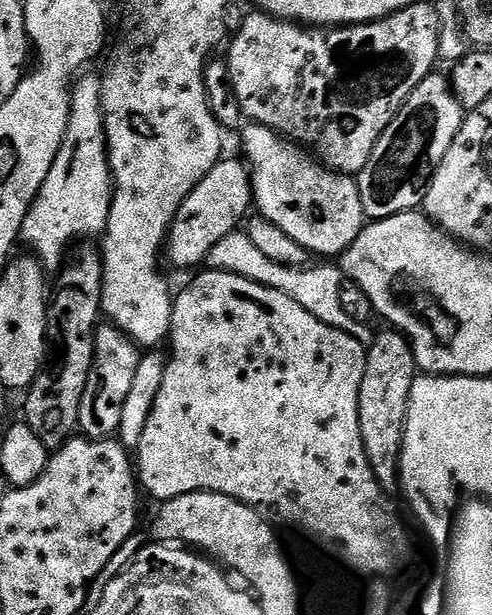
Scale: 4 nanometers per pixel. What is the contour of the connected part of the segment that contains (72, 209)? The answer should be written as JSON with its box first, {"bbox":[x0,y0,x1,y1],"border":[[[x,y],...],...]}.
{"bbox":[21,76,113,271],"border":[[[80,76],[72,88],[65,139],[57,151],[57,159],[53,159],[53,167],[49,167],[49,175],[45,175],[41,191],[25,215],[21,234],[31,248],[28,250],[48,271],[58,270],[76,243],[98,238],[107,231],[113,178],[111,161],[107,158],[103,82],[98,76],[87,76]]]}

